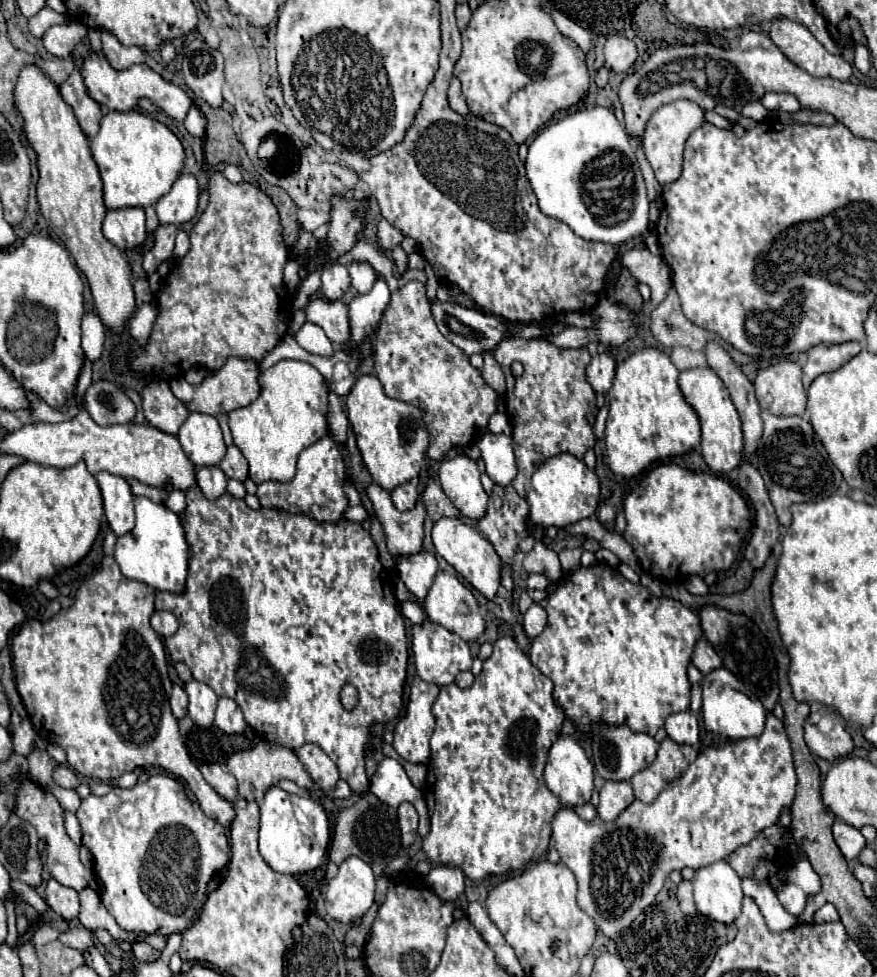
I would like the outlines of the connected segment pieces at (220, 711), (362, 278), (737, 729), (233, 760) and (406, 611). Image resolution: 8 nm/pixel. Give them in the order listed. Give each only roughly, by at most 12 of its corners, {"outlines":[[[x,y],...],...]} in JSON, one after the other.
{"outlines":[[[219,697],[215,725],[223,733],[243,733],[243,711]],[[369,263],[349,265],[351,285],[369,293],[377,275]],[[725,667],[707,673],[703,723],[739,741],[763,733],[767,709]],[[259,741],[227,761],[239,797],[261,801],[281,779],[313,787],[291,749]],[[401,603],[401,613],[423,625],[425,613],[417,603]]]}

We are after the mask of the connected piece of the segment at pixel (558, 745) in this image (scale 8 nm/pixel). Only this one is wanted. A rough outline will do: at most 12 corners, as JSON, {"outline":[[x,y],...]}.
{"outline":[[567,735],[551,745],[545,783],[567,807],[593,793],[593,763]]}

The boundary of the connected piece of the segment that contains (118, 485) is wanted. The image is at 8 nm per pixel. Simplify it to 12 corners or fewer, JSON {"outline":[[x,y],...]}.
{"outline":[[95,475],[105,517],[115,535],[135,525],[133,493],[125,477]]}

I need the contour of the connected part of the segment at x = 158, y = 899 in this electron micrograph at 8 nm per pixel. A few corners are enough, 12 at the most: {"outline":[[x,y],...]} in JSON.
{"outline":[[171,775],[77,817],[119,927],[195,923],[225,827]]}

